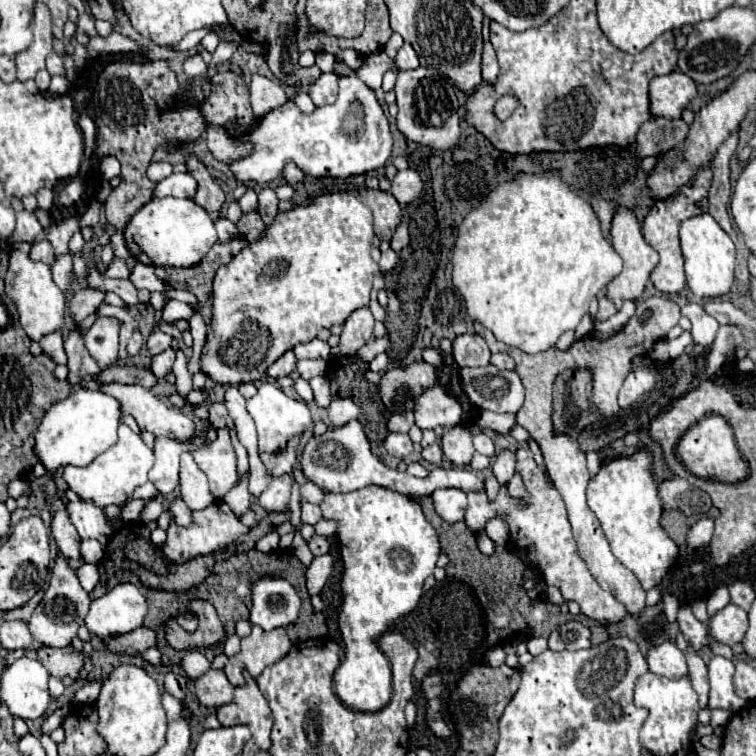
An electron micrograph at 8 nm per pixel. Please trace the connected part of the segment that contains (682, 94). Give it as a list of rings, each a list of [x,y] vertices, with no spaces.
[[[681,71],[653,77],[649,83],[649,103],[653,117],[677,119],[685,105],[697,95],[695,83]]]

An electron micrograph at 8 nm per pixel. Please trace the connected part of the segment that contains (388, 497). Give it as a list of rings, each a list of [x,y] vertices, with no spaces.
[[[369,485],[351,493],[329,493],[323,491],[323,501],[319,503],[323,519],[337,521],[337,537],[341,541],[341,559],[343,559],[343,603],[339,609],[339,631],[345,643],[345,657],[335,671],[335,693],[353,711],[379,711],[391,699],[391,665],[385,653],[379,647],[379,637],[385,635],[397,619],[411,613],[423,595],[423,583],[433,575],[437,559],[441,553],[437,531],[425,519],[421,505],[399,491]]]

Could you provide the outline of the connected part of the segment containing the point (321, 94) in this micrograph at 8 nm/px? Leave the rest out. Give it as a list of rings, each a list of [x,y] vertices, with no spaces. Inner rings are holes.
[[[323,73],[311,87],[309,87],[309,97],[317,107],[331,105],[337,99],[337,81],[339,77],[335,73]]]

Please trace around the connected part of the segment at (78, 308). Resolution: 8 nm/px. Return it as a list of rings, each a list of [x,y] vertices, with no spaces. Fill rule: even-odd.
[[[85,287],[75,293],[75,297],[69,301],[69,311],[73,313],[75,321],[83,321],[87,315],[95,313],[99,305],[105,301],[105,291],[95,289],[95,287]]]

